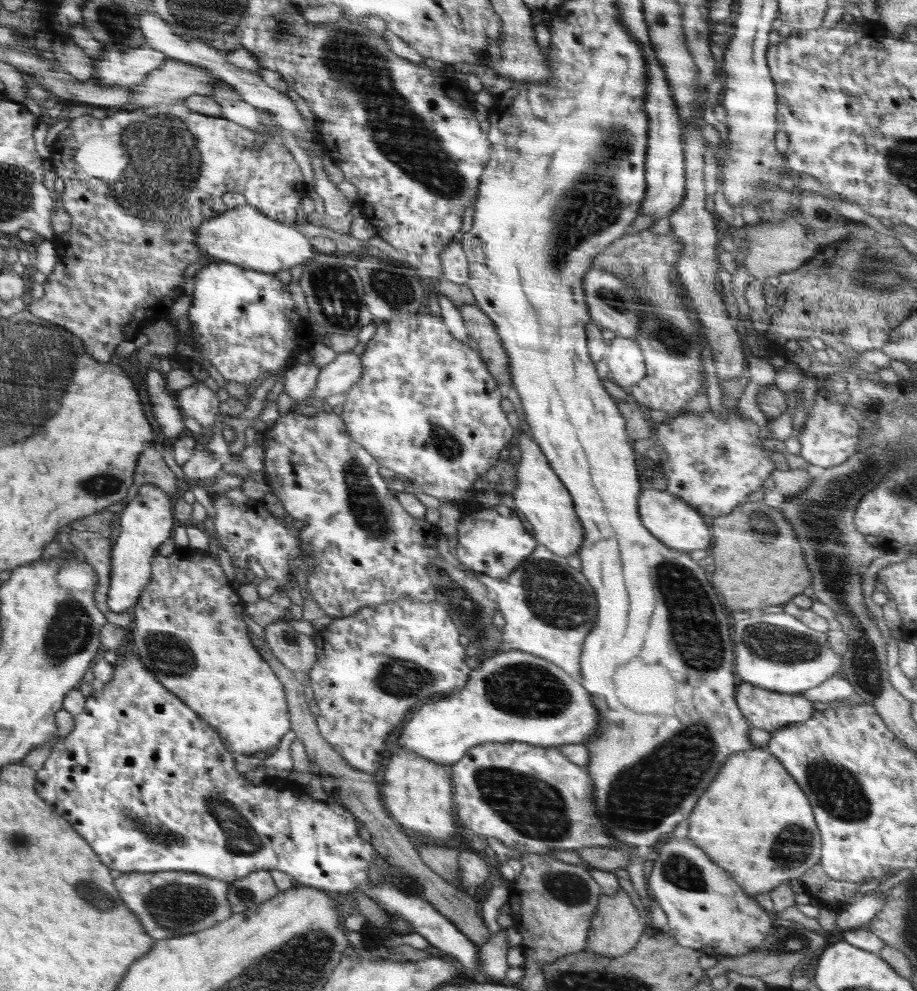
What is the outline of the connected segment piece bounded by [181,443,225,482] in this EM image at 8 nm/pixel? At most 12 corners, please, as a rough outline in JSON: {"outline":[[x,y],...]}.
{"outline":[[197,443],[193,456],[181,467],[187,479],[220,476],[220,458]]}

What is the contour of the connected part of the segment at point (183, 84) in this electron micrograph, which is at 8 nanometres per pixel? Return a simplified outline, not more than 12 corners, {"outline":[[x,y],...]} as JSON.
{"outline":[[169,58],[132,87],[129,108],[210,95],[220,77]]}

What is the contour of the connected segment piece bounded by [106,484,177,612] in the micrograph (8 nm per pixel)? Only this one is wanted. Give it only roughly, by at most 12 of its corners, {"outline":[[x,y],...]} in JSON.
{"outline":[[146,484],[118,513],[112,612],[132,611],[176,528],[170,497]]}

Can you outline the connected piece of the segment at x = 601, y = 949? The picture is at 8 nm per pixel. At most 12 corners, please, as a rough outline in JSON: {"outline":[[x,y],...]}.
{"outline":[[620,888],[600,896],[586,950],[625,956],[646,927]]}

